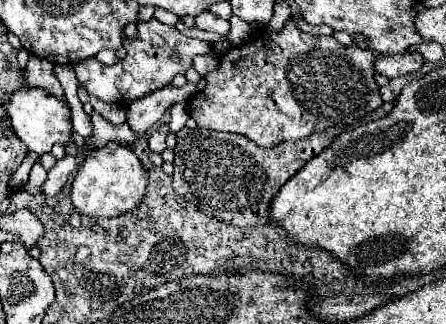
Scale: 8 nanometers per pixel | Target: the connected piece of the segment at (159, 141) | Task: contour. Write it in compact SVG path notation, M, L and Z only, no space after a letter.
M159 124L159 126L155 126L155 128L149 132L147 142L149 142L149 150L151 150L151 152L161 154L161 152L167 148L167 146L165 146L165 136L167 136L167 132L169 132L167 124Z

